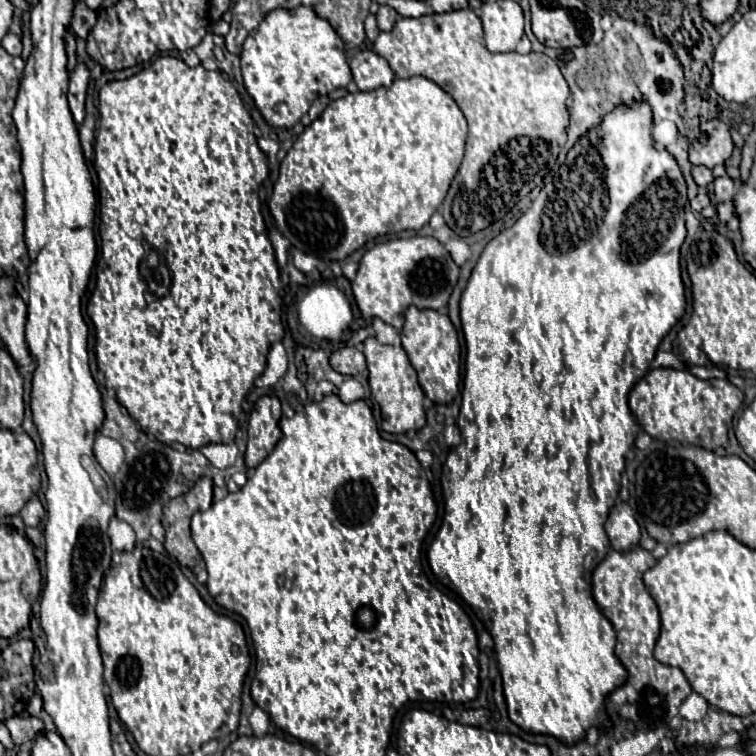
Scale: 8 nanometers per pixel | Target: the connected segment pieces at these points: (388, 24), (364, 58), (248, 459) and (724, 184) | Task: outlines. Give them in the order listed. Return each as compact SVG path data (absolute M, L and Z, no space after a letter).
M379 6L379 12L377 12L377 26L379 26L379 30L381 30L381 32L389 32L389 30L395 26L397 16L399 16L399 14L397 14L393 8L389 8L389 6Z
M361 50L353 56L351 74L359 90L375 90L381 86L387 88L393 82L393 70L387 60L373 50Z
M263 396L255 402L249 418L249 438L245 452L245 466L253 470L265 456L271 454L275 444L281 440L279 430L281 404L277 396Z
M723 176L723 178L717 178L715 182L715 202L727 202L727 200L733 200L735 196L735 182L729 178L729 176Z

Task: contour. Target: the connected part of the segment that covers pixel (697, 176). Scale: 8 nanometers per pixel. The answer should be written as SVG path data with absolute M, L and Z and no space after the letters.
M693 166L693 168L691 168L691 174L693 174L695 184L697 184L697 186L701 186L701 188L705 188L707 184L711 184L711 182L713 182L711 170L709 170L709 168L705 168L705 166Z

